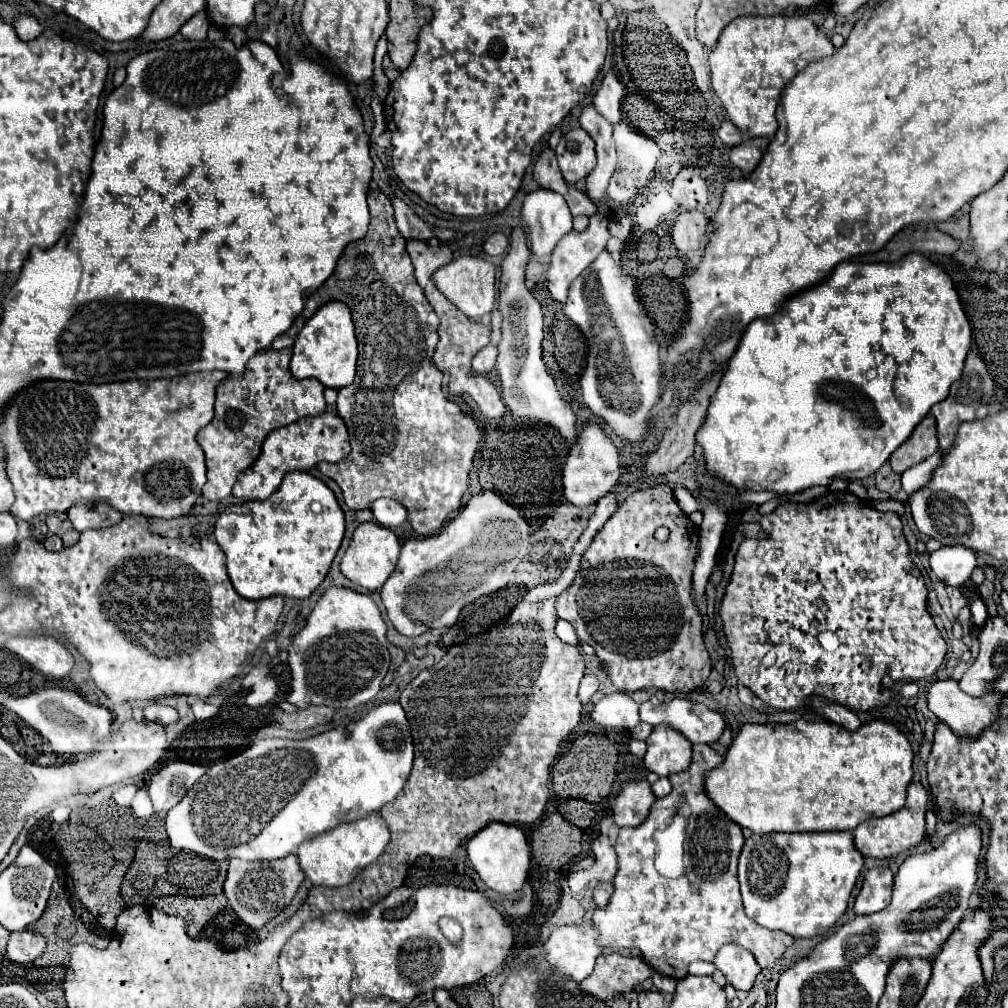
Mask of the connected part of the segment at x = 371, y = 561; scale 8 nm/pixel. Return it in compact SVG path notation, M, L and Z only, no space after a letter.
M365 522L353 532L351 546L347 548L347 552L345 552L343 560L341 560L341 572L351 582L367 588L369 592L375 592L385 584L385 580L395 570L399 554L401 554L401 544L399 544L397 536L389 528L383 528L383 526L373 524L373 522Z

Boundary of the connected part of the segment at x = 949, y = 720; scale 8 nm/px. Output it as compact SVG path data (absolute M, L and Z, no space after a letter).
M941 678L941 680L937 680L937 682L929 688L929 692L927 692L929 710L931 710L941 722L945 722L957 736L971 736L971 738L977 736L977 734L981 732L981 728L987 728L991 722L997 720L1001 698L1003 698L1003 694L999 694L999 692L987 692L985 696L979 696L979 698L969 696L969 694L965 694L965 692L959 688L957 680L953 680L953 678L945 678L945 680Z

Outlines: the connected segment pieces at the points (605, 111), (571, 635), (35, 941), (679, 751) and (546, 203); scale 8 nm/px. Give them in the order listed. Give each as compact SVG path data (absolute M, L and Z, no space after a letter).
M609 72L609 74L605 74L599 90L595 92L593 104L611 124L617 124L617 122L621 122L623 96L625 96L623 84L617 80L617 76L613 72Z
M559 620L559 622L557 622L557 636L559 636L563 642L577 642L577 634L575 634L573 626L571 626L567 620Z
M13 932L7 944L7 956L15 964L31 964L37 956L33 952L41 952L41 934L35 932Z
M655 726L647 738L647 754L643 764L657 776L669 776L685 772L691 764L691 746L681 732L669 726Z
M545 188L527 194L521 220L529 228L531 254L537 258L549 256L557 242L573 230L567 202L557 192Z

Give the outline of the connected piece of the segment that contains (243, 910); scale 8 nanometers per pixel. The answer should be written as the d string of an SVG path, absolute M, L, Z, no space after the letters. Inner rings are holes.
M295 854L285 856L281 860L271 860L269 864L231 858L229 874L225 880L225 896L229 898L229 904L237 912L237 916L245 924L249 924L253 930L259 930L263 924L275 918L293 900L303 878L305 874L301 872L301 866Z

